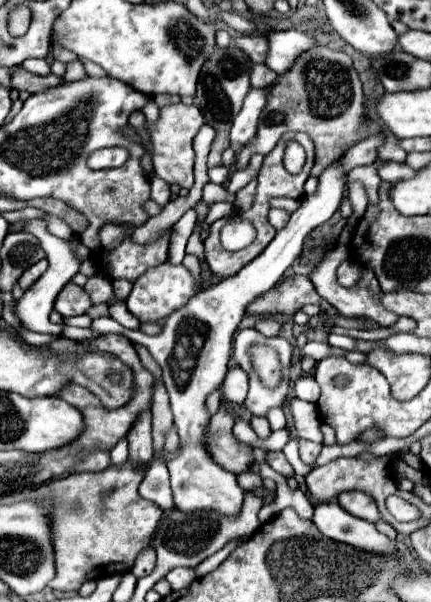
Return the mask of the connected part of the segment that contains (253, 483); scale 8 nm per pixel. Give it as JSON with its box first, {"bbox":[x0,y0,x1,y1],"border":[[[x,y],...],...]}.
{"bbox":[238,472,264,492],"border":[[[244,472],[238,476],[238,482],[244,490],[254,490],[254,492],[262,492],[264,490],[264,484],[262,484],[262,478],[258,474],[252,474],[252,472]]]}

